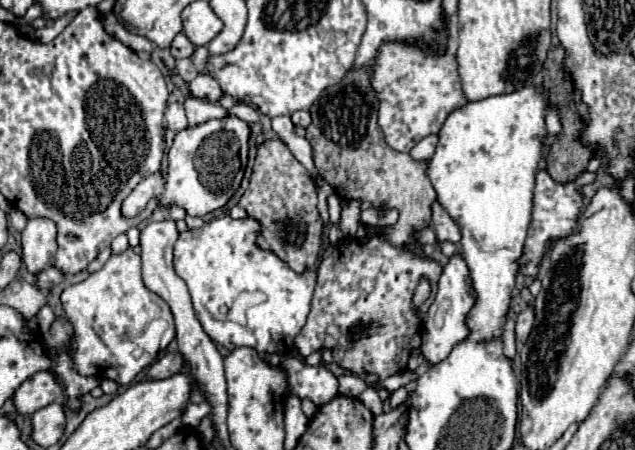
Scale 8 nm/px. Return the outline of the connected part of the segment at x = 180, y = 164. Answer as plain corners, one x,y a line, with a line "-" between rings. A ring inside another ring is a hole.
226,116
222,120
208,120
204,124
180,130
168,150
168,178
162,182
162,174
152,174
142,180
130,196
122,202
122,214
132,218
138,216
150,198
158,198
162,204
178,204
190,216
206,216
222,208
238,190
242,174
248,162
248,138
250,126
236,118

